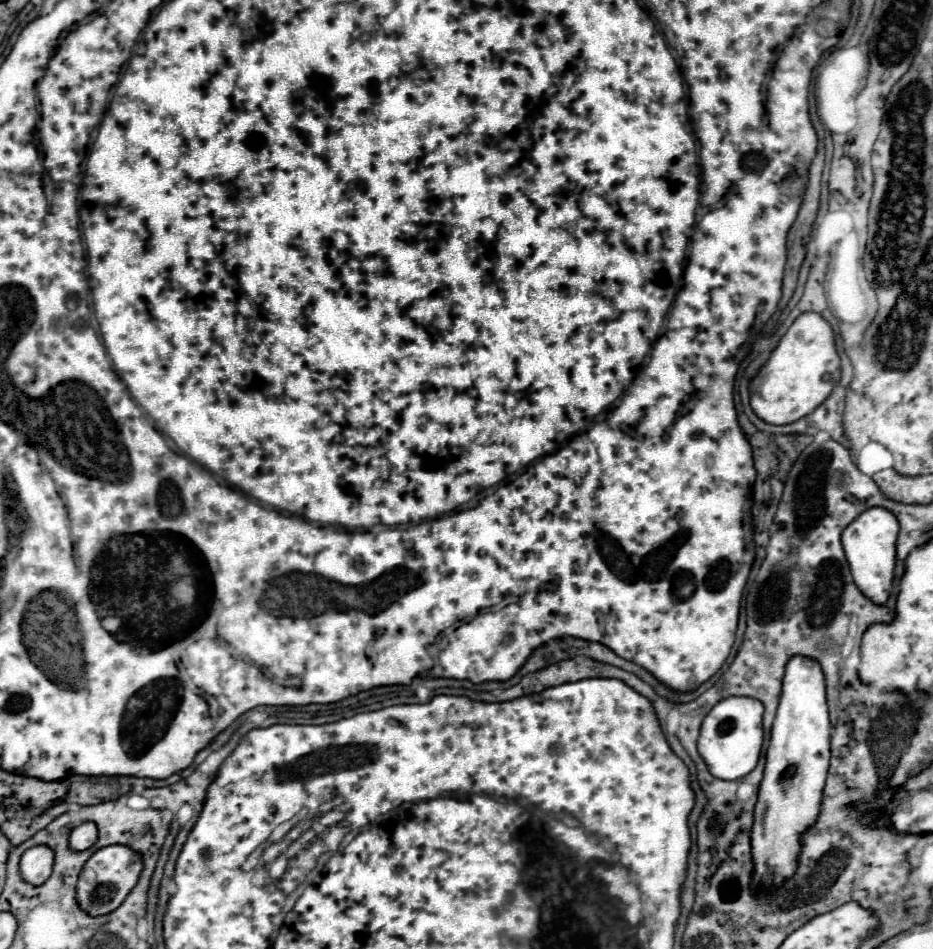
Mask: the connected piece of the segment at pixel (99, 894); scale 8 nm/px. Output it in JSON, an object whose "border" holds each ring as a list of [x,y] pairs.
{"border":[[[105,846],[97,850],[83,866],[77,882],[77,904],[81,906],[83,912],[89,916],[103,916],[111,914],[121,906],[121,902],[127,898],[131,888],[137,884],[139,874],[143,870],[141,856],[131,850],[129,846]]]}

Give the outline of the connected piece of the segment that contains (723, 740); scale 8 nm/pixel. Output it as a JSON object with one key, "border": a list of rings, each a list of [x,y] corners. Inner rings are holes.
{"border":[[[731,696],[713,706],[701,724],[701,736],[697,742],[699,754],[705,760],[709,772],[721,780],[739,780],[747,776],[759,762],[763,744],[763,704],[755,698]]]}

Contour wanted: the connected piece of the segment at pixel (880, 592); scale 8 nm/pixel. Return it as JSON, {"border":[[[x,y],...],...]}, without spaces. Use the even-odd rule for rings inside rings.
{"border":[[[869,508],[859,518],[855,518],[843,530],[843,548],[851,566],[853,580],[857,588],[873,600],[873,604],[885,604],[893,586],[895,576],[895,544],[899,534],[897,518],[885,508]]]}

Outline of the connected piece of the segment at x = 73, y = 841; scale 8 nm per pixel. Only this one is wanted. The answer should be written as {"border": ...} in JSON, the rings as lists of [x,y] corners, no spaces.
{"border":[[[83,822],[81,826],[71,830],[71,836],[69,836],[71,850],[83,852],[91,848],[95,842],[97,842],[97,826],[93,822]]]}

